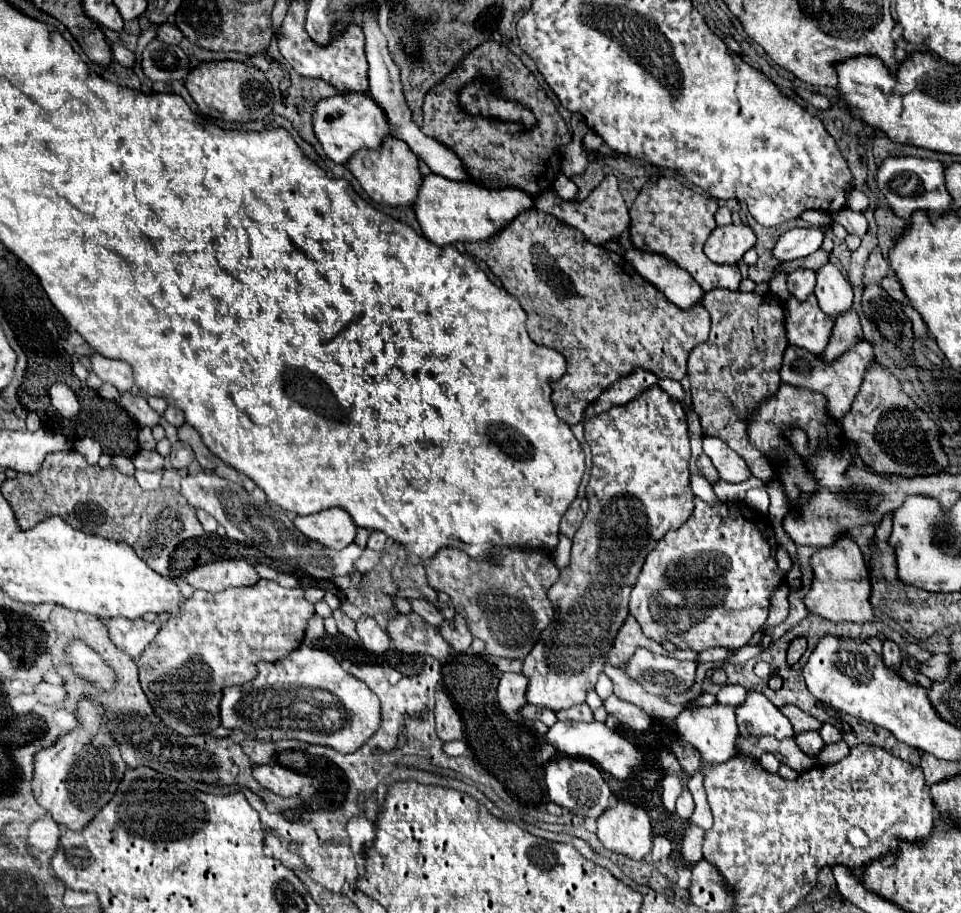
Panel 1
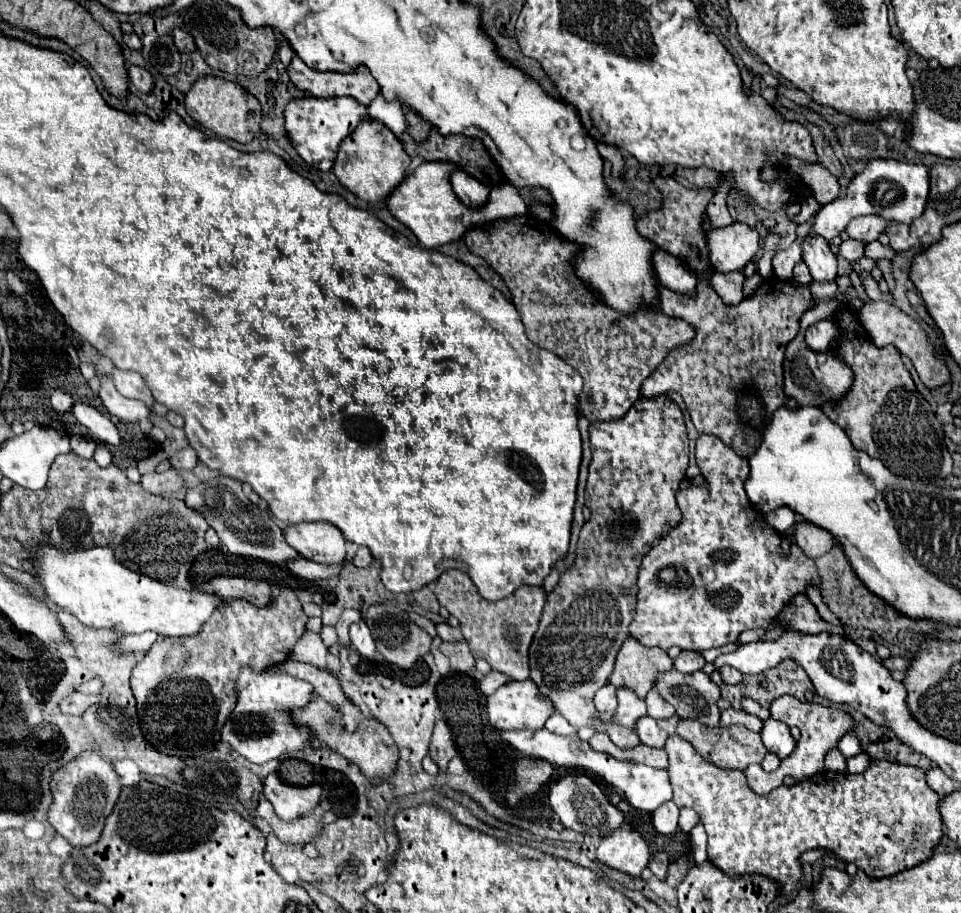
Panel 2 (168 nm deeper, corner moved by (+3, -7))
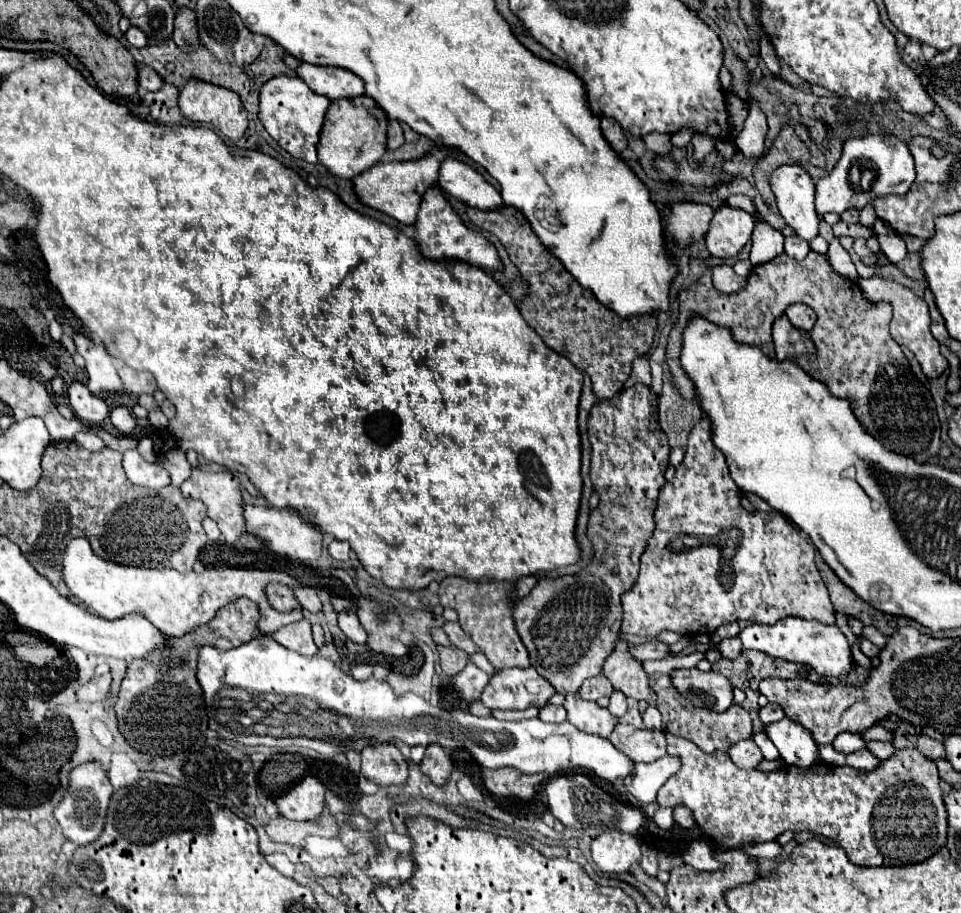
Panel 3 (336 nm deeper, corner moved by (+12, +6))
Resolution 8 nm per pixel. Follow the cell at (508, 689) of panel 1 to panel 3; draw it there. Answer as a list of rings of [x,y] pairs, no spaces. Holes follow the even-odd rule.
[[[533,667],[501,669],[487,683],[481,703],[489,709],[543,707],[553,693],[553,685],[533,671]]]

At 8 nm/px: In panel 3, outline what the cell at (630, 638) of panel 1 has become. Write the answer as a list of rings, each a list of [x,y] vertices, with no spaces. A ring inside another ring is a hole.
[[[619,639],[613,653],[605,659],[603,675],[611,681],[611,685],[623,691],[627,697],[637,701],[647,701],[649,705],[657,703],[657,695],[649,687],[649,675],[643,669],[643,663],[629,655],[629,641]]]

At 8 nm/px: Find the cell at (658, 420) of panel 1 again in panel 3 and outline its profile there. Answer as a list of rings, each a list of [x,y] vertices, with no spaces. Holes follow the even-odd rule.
[[[635,383],[633,387],[623,389],[609,401],[595,403],[589,413],[587,433],[591,443],[591,481],[593,489],[599,495],[599,505],[589,513],[587,537],[593,543],[593,559],[579,575],[561,575],[555,579],[539,581],[527,597],[523,597],[513,611],[513,619],[517,625],[517,633],[527,647],[531,667],[545,677],[555,691],[565,695],[563,707],[567,709],[567,721],[573,723],[581,731],[589,731],[591,735],[609,737],[619,719],[611,715],[607,709],[599,707],[595,701],[585,701],[579,695],[579,687],[587,677],[595,677],[601,673],[603,661],[613,651],[619,631],[621,631],[621,595],[623,591],[633,589],[633,583],[639,575],[639,557],[643,555],[645,543],[653,535],[655,519],[653,511],[657,505],[659,489],[665,483],[665,469],[669,467],[669,441],[665,439],[665,431],[659,425],[659,397],[643,383]]]

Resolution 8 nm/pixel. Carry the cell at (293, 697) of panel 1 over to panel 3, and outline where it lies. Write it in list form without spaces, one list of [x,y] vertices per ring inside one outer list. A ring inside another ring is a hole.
[[[393,743],[367,745],[361,751],[361,775],[377,785],[399,785],[407,781],[407,761]]]

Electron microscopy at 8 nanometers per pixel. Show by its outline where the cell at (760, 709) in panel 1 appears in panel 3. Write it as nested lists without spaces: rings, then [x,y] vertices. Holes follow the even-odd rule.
[[[785,717],[781,721],[765,725],[765,733],[775,743],[787,765],[811,767],[815,761],[819,761],[813,737],[799,723]]]

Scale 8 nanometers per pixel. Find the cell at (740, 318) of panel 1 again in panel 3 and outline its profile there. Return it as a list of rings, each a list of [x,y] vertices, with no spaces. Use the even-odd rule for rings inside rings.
[[[811,251],[803,261],[793,261],[783,253],[769,263],[753,267],[745,289],[737,293],[719,293],[713,287],[711,279],[697,279],[697,283],[679,291],[677,299],[679,315],[673,331],[669,333],[665,361],[669,365],[671,379],[677,391],[681,391],[685,399],[699,403],[693,381],[689,379],[679,361],[683,347],[683,331],[693,317],[703,317],[719,327],[727,327],[737,343],[759,347],[767,357],[773,359],[773,321],[781,317],[789,305],[804,303],[817,313],[817,321],[809,331],[809,337],[817,345],[817,351],[813,355],[797,357],[797,365],[801,365],[801,369],[807,371],[813,379],[827,385],[827,389],[835,397],[847,399],[865,431],[877,441],[881,441],[889,451],[913,457],[917,463],[927,463],[931,457],[939,455],[941,427],[939,417],[935,413],[935,403],[927,387],[917,381],[901,347],[889,335],[889,303],[873,305],[865,301],[859,287],[855,283],[851,287],[849,279],[837,275],[825,255]],[[817,329],[821,329],[821,339],[817,339]]]

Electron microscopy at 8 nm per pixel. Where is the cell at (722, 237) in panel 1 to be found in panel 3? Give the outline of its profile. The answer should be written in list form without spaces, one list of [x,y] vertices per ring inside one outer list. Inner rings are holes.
[[[721,205],[715,211],[709,231],[705,235],[707,251],[717,259],[735,257],[741,247],[751,239],[753,227],[755,219],[747,211]]]

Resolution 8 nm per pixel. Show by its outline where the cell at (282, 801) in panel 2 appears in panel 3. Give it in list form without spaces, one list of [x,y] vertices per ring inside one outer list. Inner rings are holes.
[[[307,775],[279,797],[273,797],[273,803],[277,805],[279,813],[287,819],[311,821],[317,819],[323,809],[325,789],[317,777]]]

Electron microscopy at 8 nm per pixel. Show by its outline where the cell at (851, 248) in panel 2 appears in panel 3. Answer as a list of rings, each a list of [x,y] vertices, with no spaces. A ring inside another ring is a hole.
[[[865,205],[865,207],[859,211],[859,225],[871,227],[871,225],[875,223],[875,219],[877,219],[877,215],[875,215],[875,211],[873,211],[871,205]]]

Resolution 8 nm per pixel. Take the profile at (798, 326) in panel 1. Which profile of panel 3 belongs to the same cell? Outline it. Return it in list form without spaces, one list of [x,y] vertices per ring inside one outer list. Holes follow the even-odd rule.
[[[795,303],[789,306],[789,309],[785,311],[785,315],[789,317],[789,321],[801,329],[801,331],[809,331],[815,323],[815,313],[809,309],[809,306],[803,303]]]

